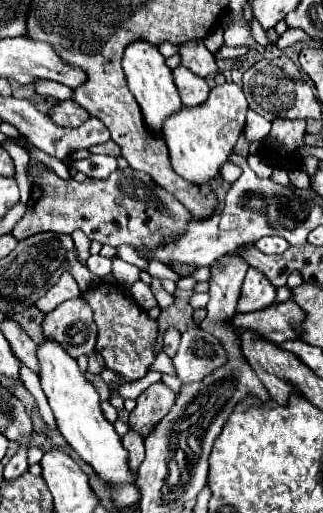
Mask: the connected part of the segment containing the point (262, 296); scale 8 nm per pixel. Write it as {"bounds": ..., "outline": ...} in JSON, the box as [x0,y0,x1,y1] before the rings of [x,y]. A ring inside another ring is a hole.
{"bounds":[239,268,275,312],"outline":[[[249,268],[239,296],[239,312],[257,312],[271,306],[273,302],[275,288],[267,282],[267,278],[259,270]]]}

